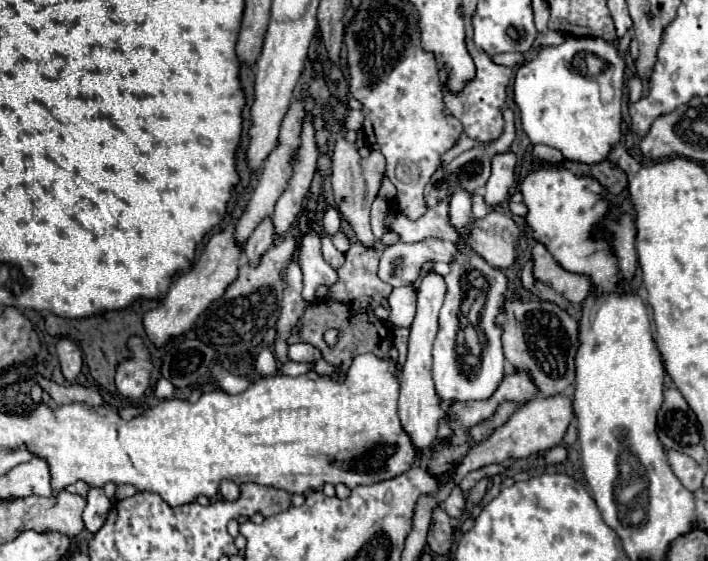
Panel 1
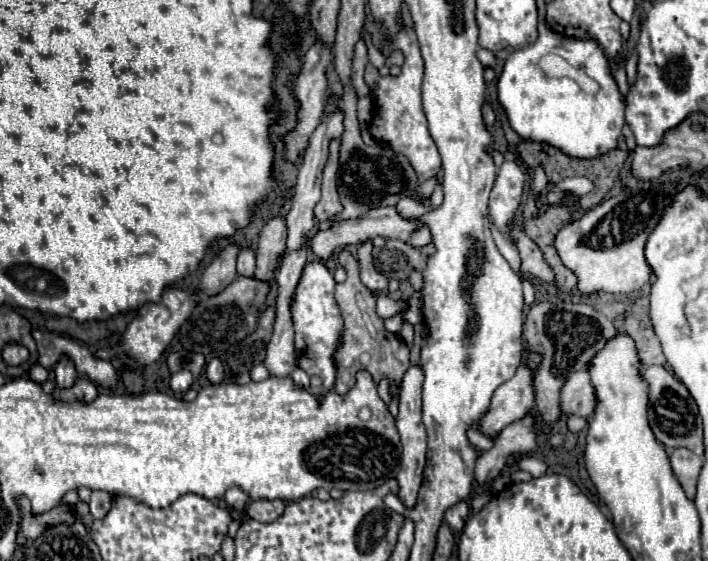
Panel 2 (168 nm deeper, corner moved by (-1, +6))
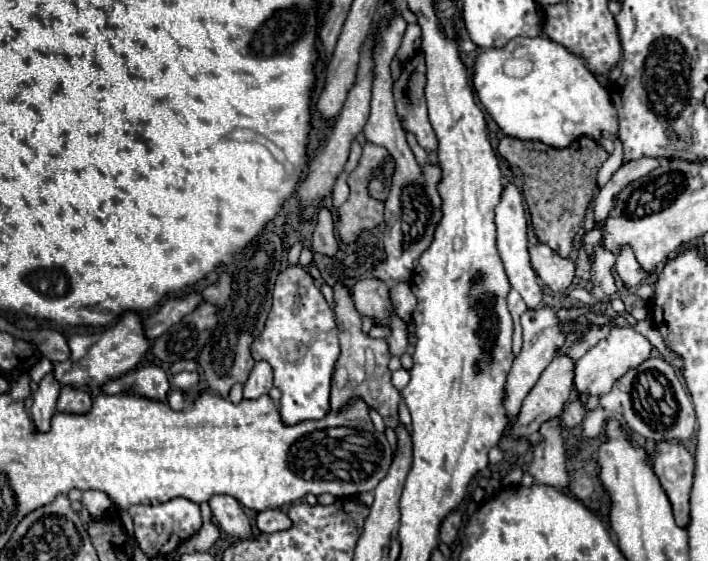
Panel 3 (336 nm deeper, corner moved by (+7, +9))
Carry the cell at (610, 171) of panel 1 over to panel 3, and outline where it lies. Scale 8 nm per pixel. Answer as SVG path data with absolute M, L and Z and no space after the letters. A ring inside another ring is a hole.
M504 137L498 145L498 153L506 161L518 165L524 173L524 197L528 201L532 229L538 241L556 249L560 257L570 257L574 237L584 221L586 207L594 197L594 189L598 187L598 171L610 153L590 137L580 137L566 149L554 149L540 141Z

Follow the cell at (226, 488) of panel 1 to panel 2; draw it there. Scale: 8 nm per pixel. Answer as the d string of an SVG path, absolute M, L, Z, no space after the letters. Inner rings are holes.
M230 488L224 496L224 502L228 504L230 510L236 510L236 512L244 512L246 504L248 504L248 494L244 494L240 488Z

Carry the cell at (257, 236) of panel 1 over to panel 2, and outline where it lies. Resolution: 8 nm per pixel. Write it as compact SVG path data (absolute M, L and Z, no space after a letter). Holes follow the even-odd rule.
M242 250L236 258L236 272L238 276L252 276L252 272L256 270L256 260L254 260L254 252L252 250Z

